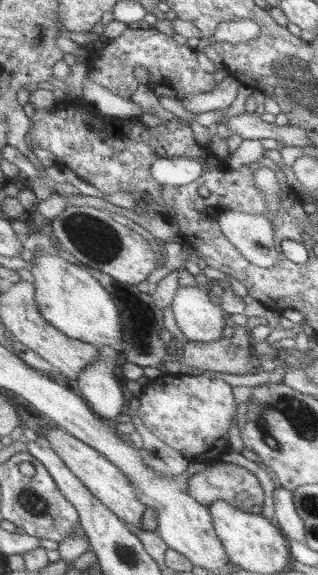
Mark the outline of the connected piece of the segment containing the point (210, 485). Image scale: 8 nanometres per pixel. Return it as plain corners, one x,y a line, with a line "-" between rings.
229,463
208,466
203,472
189,475
187,492
203,506
208,507
211,503
225,501
241,511
253,512
257,515
262,513
265,501
265,494
258,477
251,471
247,471
247,468

